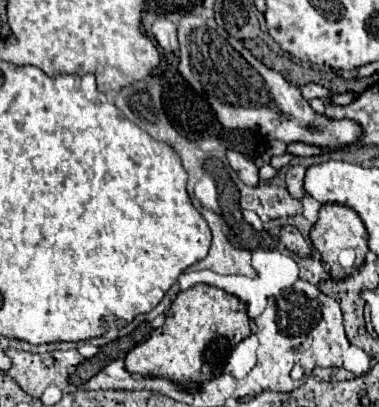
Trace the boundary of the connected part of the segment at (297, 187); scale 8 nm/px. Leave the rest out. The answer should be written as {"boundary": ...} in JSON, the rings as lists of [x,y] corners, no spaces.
{"boundary":[[[290,166],[286,172],[286,184],[288,184],[288,192],[296,198],[302,200],[306,196],[304,190],[304,176],[306,176],[306,168],[304,166]]]}

